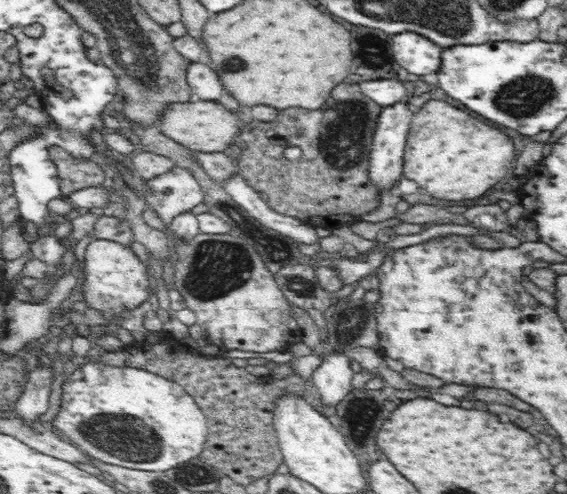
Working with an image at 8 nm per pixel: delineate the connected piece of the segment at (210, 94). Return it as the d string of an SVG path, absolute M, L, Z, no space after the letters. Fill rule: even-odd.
M204 60L198 63L189 62L186 81L191 87L190 102L224 100L224 87L220 85L218 74Z

